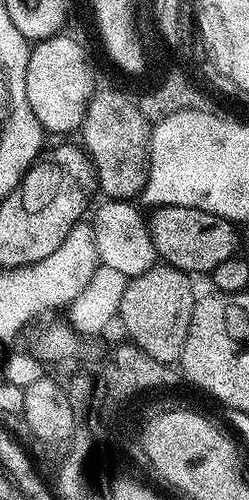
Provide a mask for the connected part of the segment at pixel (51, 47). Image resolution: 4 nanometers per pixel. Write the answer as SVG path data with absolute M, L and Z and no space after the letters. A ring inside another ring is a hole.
M67 33L50 35L48 39L40 39L31 47L29 65L25 73L25 93L33 109L37 121L42 124L44 132L63 135L66 131L78 132L83 125L83 118L92 95L97 90L95 75L91 72L91 63L87 60L87 51Z

